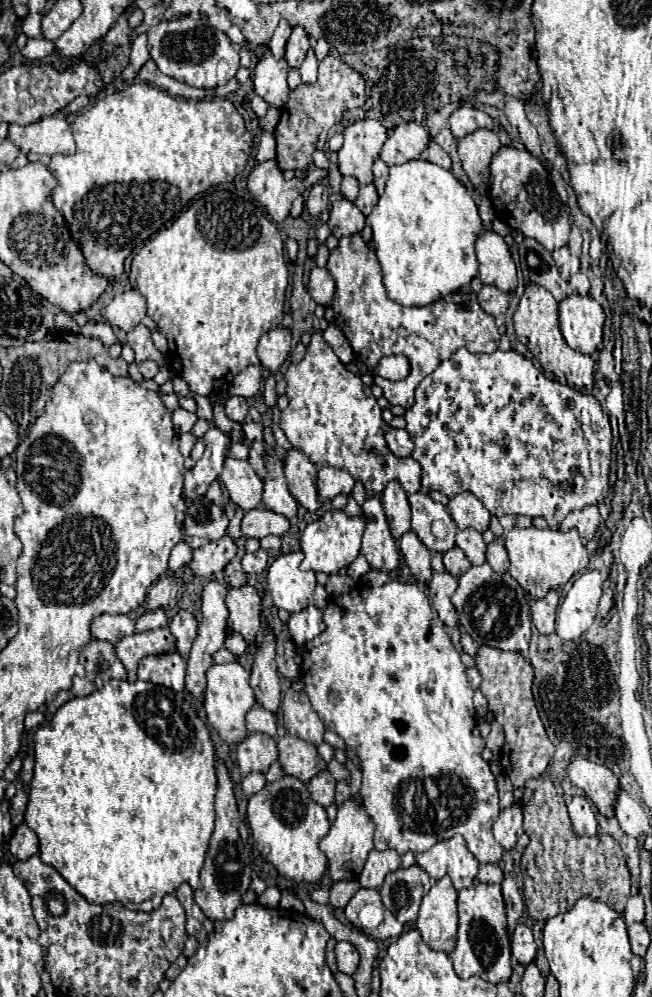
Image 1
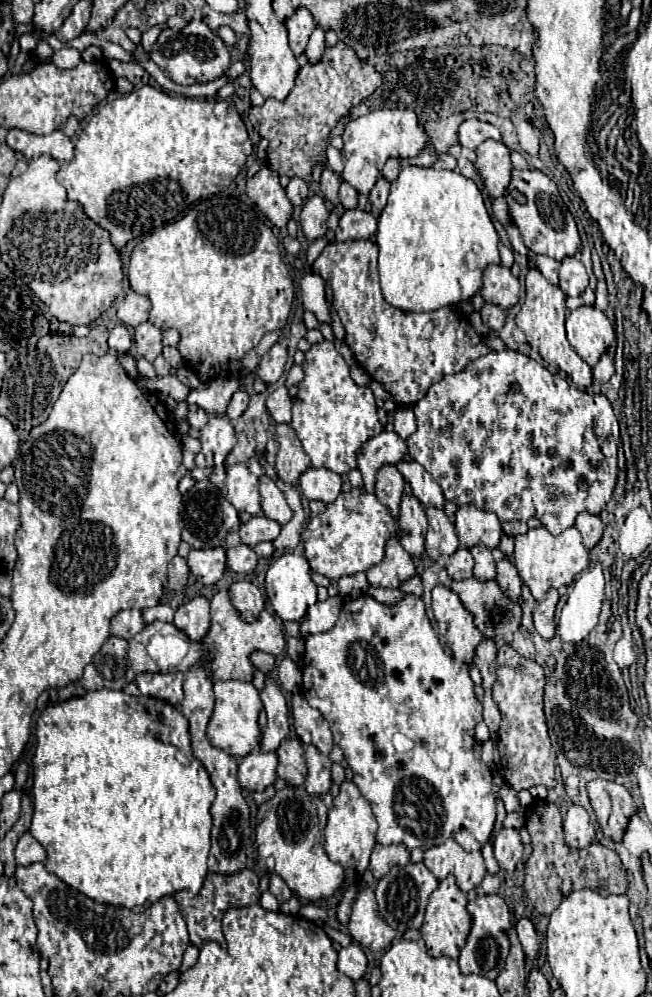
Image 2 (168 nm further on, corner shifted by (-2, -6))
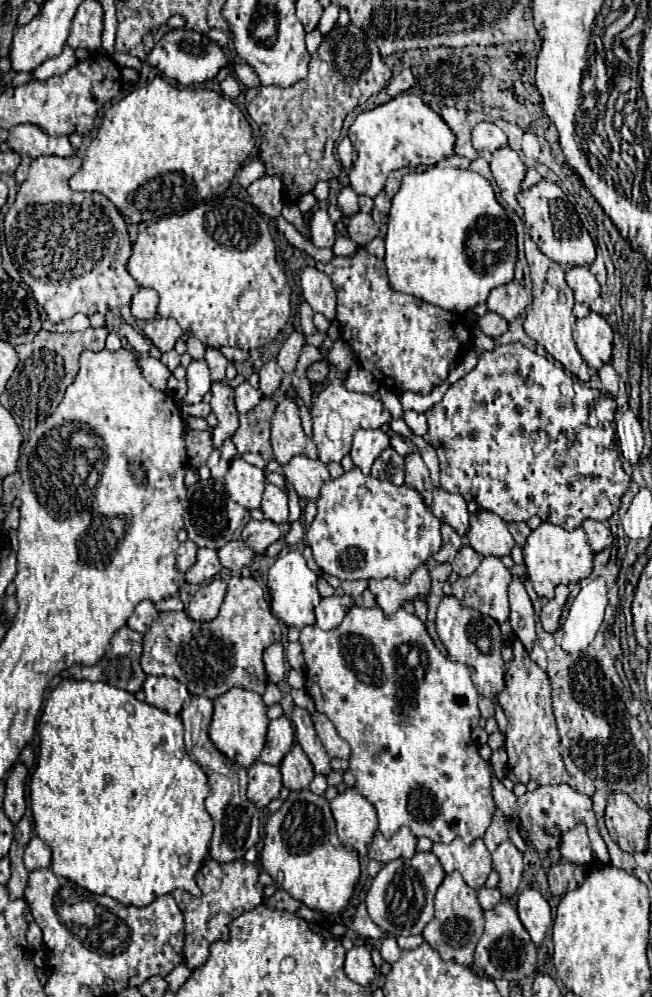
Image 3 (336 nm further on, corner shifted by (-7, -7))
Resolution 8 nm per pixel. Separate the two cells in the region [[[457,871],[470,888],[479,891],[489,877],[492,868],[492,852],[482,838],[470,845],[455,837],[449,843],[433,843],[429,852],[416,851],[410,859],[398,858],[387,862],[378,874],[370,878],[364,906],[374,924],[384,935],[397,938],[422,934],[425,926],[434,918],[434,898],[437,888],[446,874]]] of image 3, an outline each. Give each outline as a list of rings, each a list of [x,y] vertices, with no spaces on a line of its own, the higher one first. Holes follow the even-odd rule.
[[[455,837],[449,843],[433,843],[433,852],[446,874],[460,873],[470,888],[479,891],[489,877],[492,868],[492,852],[482,838],[475,839],[470,845]]]
[[[416,851],[410,859],[398,858],[387,862],[378,874],[370,878],[364,906],[374,924],[384,935],[397,938],[422,934],[434,918],[434,898],[446,875],[433,852]]]

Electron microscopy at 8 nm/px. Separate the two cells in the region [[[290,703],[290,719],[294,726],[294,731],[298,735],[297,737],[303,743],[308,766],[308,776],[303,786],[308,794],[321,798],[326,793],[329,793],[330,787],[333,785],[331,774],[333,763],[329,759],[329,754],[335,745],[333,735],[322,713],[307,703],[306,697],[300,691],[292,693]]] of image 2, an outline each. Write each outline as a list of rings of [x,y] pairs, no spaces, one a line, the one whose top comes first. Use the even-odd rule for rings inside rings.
[[[300,691],[292,693],[290,703],[290,719],[297,737],[303,744],[314,745],[320,753],[329,756],[335,743],[322,713],[307,703]]]
[[[303,744],[308,776],[303,784],[304,789],[310,795],[323,797],[329,793],[332,782],[331,767],[333,765],[329,756],[318,751],[314,745]]]

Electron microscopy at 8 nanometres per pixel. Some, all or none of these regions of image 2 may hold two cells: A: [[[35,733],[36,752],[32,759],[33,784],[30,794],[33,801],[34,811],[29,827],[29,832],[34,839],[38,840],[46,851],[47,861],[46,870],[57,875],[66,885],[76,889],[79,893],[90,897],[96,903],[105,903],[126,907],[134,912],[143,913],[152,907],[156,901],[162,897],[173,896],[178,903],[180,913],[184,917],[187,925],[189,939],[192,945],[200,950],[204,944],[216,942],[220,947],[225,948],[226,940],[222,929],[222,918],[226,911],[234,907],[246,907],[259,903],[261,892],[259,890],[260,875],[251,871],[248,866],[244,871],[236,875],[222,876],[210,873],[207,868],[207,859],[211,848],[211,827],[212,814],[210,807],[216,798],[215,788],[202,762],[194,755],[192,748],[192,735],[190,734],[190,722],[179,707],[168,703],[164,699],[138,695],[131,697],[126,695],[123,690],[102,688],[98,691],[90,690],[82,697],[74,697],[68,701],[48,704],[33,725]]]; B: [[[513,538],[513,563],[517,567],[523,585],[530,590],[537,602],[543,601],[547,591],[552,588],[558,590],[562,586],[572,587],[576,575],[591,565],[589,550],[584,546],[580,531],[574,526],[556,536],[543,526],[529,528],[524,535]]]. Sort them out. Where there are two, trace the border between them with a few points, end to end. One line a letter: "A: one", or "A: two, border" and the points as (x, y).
A: two, border (209, 872), (204, 877), (203, 883), (196, 894), (191, 897), (183, 889), (173, 896)
B: one

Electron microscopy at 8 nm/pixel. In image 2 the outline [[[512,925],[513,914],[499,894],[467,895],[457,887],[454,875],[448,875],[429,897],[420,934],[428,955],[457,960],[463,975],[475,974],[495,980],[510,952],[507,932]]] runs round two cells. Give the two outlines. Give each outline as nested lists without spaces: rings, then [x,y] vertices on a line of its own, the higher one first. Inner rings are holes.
[[[448,875],[439,882],[436,891],[430,895],[422,926],[420,927],[421,939],[432,957],[449,957],[459,959],[460,952],[466,943],[470,931],[471,917],[466,909],[470,895],[457,887],[454,875]]]
[[[499,894],[470,896],[466,909],[471,917],[471,925],[466,943],[457,959],[460,972],[463,975],[475,974],[495,980],[504,969],[510,952],[507,932],[514,925],[513,914]]]

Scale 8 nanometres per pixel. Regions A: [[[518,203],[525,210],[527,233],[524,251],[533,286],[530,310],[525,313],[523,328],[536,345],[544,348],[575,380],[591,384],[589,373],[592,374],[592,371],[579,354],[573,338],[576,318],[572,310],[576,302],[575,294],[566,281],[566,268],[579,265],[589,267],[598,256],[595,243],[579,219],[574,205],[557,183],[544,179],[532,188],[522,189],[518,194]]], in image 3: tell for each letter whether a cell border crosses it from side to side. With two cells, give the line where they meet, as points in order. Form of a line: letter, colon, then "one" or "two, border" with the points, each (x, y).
A: two, border (528, 232), (540, 251), (565, 268)

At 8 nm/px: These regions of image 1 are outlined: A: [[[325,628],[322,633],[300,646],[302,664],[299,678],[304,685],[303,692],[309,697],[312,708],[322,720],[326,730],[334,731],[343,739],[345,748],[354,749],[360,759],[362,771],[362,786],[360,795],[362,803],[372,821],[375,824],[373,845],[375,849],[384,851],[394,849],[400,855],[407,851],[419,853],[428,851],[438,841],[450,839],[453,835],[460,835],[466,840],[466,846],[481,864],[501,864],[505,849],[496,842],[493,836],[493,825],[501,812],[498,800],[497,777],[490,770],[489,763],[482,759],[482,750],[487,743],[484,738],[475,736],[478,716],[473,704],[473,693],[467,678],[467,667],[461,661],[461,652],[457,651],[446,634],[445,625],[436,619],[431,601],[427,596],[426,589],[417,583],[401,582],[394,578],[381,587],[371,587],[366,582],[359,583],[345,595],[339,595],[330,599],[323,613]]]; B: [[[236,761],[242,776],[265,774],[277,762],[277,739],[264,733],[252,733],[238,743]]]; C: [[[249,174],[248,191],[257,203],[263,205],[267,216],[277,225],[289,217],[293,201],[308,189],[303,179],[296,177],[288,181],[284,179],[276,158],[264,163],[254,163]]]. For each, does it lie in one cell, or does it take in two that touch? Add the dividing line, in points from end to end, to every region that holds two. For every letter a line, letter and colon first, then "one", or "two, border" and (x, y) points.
A: one
B: one
C: one

